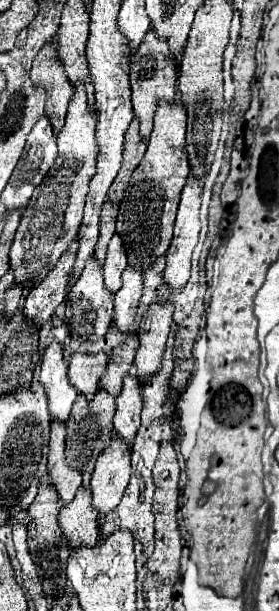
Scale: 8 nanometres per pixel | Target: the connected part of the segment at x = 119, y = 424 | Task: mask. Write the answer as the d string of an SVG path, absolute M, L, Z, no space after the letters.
M127 376L123 380L123 390L117 398L117 414L113 418L115 426L115 436L133 442L139 430L139 414L143 406L143 396L141 396L141 386L135 382L135 376Z

